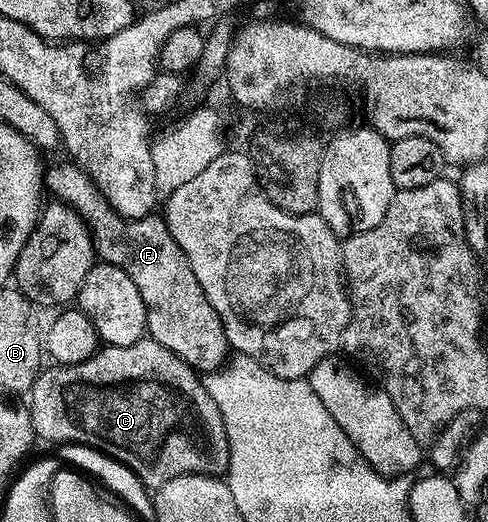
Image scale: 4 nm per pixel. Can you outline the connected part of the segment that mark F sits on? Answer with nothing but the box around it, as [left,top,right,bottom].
[44,159,230,375]

